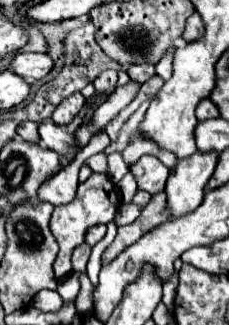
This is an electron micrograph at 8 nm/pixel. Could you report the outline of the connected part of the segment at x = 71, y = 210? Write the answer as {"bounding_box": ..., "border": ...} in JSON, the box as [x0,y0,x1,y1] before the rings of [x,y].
{"bounding_box":[50,173,116,279],"border":[[[92,173],[88,177],[88,181],[80,183],[78,185],[78,193],[74,197],[74,201],[66,203],[66,205],[58,205],[52,213],[52,219],[50,219],[50,231],[60,247],[58,251],[58,257],[54,261],[54,273],[58,279],[62,279],[64,275],[68,275],[72,271],[72,265],[70,265],[70,255],[74,251],[76,245],[84,243],[84,233],[88,227],[92,225],[98,225],[98,223],[108,223],[110,219],[114,219],[116,213],[106,213],[106,203],[104,203],[104,173]]]}

